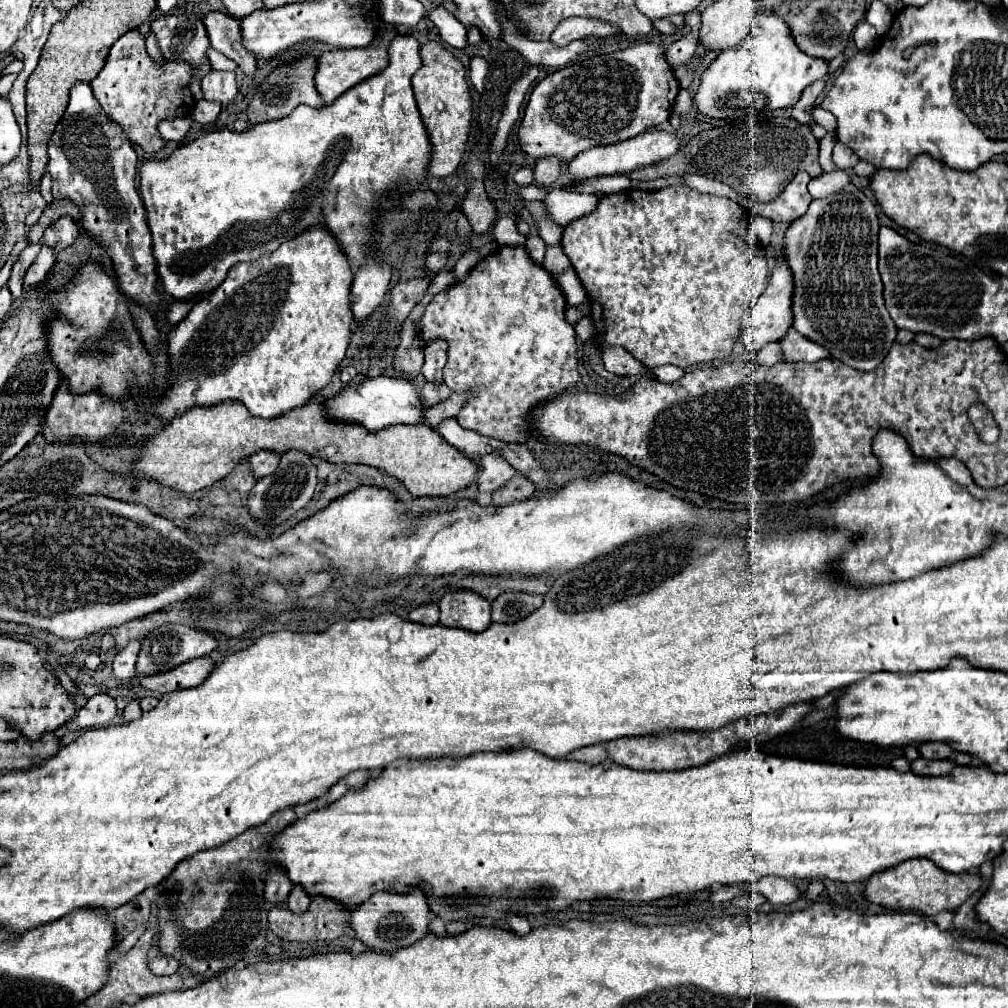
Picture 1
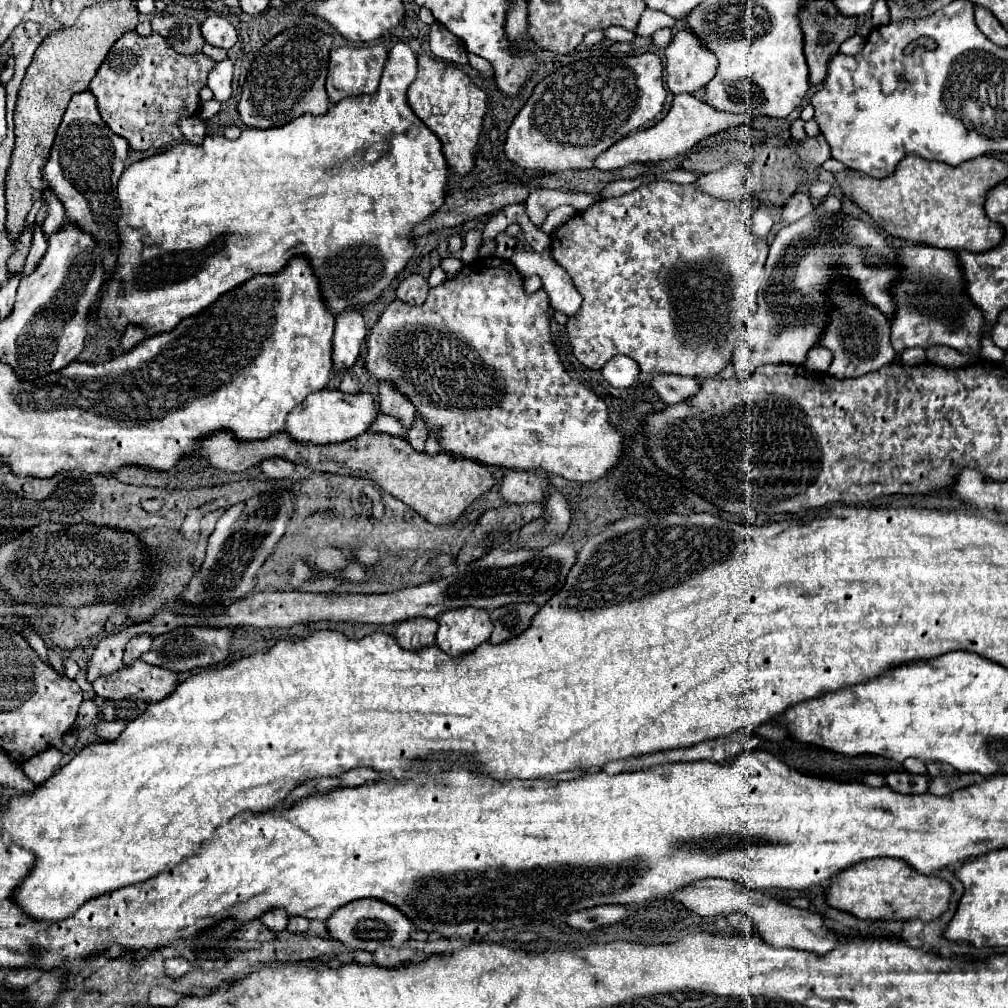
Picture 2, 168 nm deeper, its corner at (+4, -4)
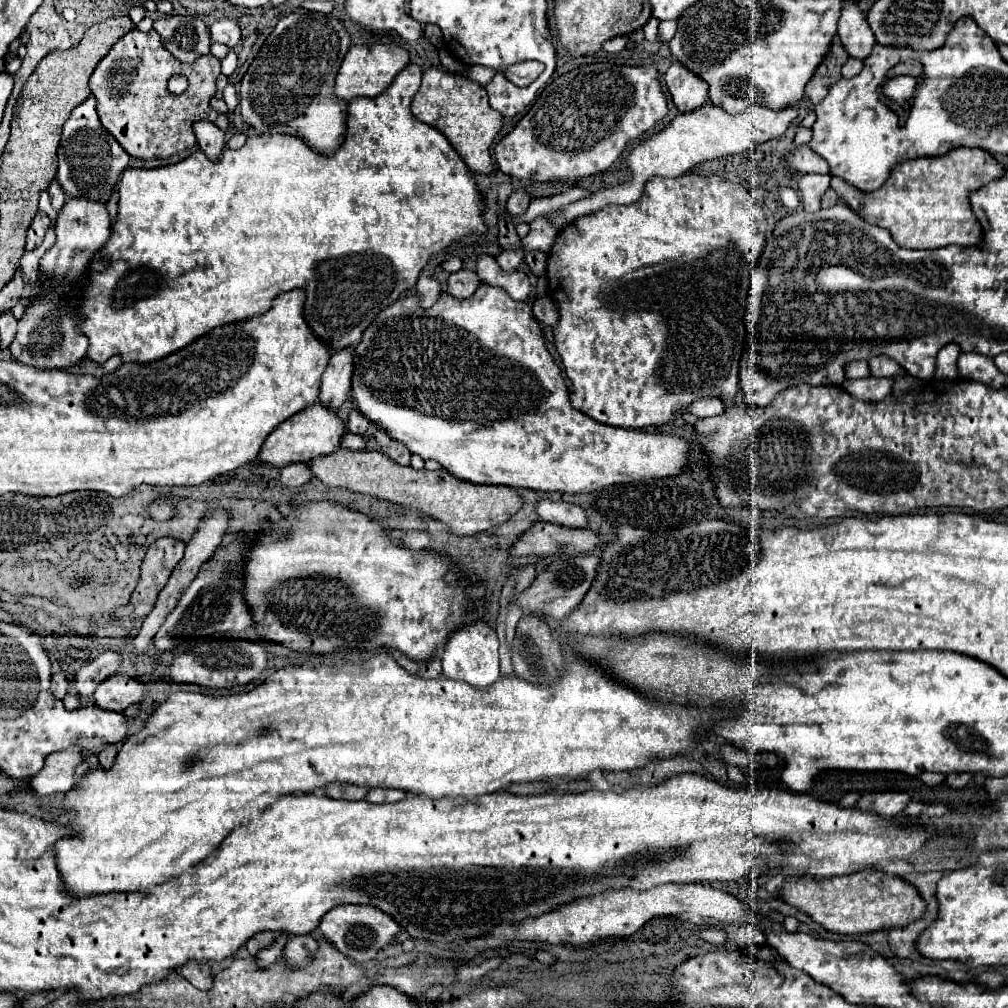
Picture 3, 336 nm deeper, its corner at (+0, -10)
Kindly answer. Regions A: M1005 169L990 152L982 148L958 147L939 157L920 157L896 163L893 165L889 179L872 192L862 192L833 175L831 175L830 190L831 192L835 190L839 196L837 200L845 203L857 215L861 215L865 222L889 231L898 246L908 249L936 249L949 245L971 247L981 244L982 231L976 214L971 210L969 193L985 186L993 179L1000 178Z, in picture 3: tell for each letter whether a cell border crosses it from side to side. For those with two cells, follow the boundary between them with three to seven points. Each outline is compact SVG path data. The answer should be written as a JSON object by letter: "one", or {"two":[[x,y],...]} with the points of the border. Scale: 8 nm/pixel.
{"A":"one"}

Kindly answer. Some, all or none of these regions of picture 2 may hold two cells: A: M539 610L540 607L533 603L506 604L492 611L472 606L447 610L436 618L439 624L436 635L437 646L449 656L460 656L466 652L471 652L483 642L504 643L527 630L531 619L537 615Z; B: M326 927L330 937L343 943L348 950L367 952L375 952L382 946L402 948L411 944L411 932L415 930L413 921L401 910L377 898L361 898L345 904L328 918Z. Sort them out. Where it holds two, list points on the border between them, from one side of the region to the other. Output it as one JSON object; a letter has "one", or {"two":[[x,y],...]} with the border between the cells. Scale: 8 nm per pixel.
{"A":{"two":[[490,611],[490,622],[493,627],[489,637],[490,640]]},"B":"one"}

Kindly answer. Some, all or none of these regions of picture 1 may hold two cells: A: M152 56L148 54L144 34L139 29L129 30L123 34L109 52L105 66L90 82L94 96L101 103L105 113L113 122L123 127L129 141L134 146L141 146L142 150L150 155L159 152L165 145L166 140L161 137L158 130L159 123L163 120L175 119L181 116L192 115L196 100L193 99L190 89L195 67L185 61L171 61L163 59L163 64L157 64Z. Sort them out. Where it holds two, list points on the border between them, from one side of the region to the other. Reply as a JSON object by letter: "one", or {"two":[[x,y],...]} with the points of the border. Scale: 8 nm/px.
{"A":"one"}

